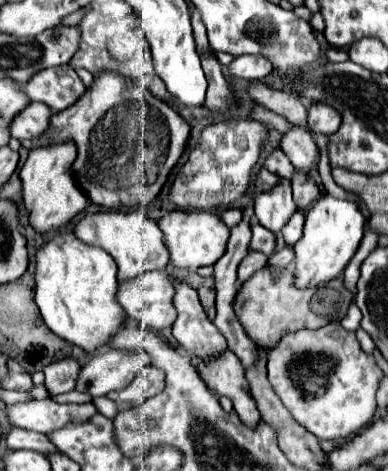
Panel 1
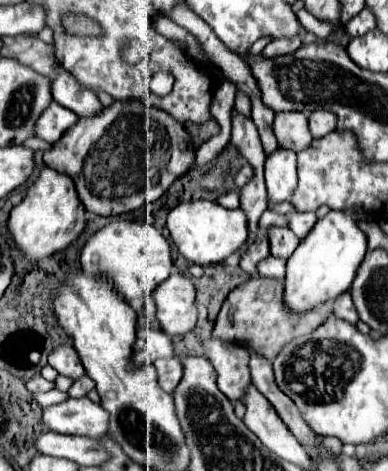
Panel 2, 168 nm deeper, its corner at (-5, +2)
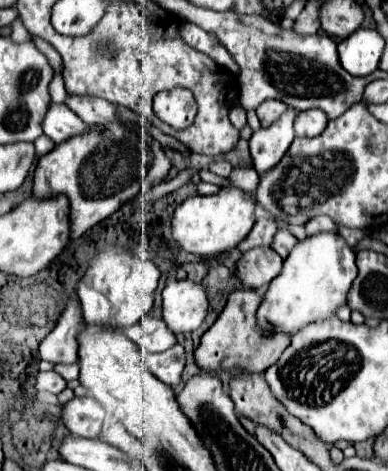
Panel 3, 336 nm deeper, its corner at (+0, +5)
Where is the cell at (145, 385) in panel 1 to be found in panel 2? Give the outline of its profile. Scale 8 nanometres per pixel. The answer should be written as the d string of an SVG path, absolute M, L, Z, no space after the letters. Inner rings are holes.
M170 358L170 360L158 360L156 362L156 370L158 370L158 382L160 386L172 394L182 378L182 364L178 362L178 358Z

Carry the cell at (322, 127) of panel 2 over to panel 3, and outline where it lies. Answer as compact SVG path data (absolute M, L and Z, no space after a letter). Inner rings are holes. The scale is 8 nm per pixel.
M309 109L309 111L301 111L295 117L295 133L299 137L315 137L319 133L325 131L327 127L327 115L321 109Z

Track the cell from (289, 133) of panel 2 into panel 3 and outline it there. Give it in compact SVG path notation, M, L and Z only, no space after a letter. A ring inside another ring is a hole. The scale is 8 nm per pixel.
M269 99L269 101L261 103L261 107L257 107L257 117L261 121L261 127L271 127L285 111L287 111L287 107L281 101Z

